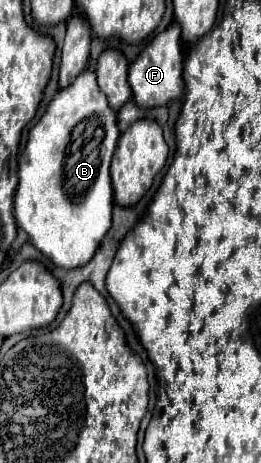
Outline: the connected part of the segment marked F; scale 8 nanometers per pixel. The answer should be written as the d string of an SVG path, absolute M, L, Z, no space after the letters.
M170 23L166 31L154 37L154 41L136 57L128 71L128 83L132 87L134 103L142 109L162 107L178 99L184 91L182 83L182 49L180 49L180 25Z

